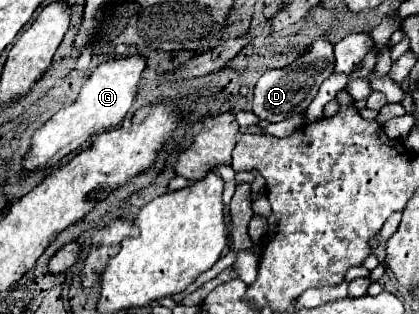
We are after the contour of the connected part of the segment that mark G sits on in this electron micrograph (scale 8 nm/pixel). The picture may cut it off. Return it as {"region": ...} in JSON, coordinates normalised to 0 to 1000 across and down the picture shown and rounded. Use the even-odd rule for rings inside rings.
{"region":[[[317,172],[298,185],[270,185],[241,204],[217,248],[203,261],[193,280],[193,299],[184,325],[165,344],[150,344],[122,369],[117,389],[107,389],[79,433],[74,446],[74,478],[64,484],[55,510],[55,535],[79,541],[79,535],[117,535],[136,522],[150,497],[165,484],[184,478],[208,452],[208,433],[222,433],[232,420],[274,408],[308,344],[317,338],[327,299],[332,299],[332,268],[337,268],[337,236],[351,217],[351,185]]]}

